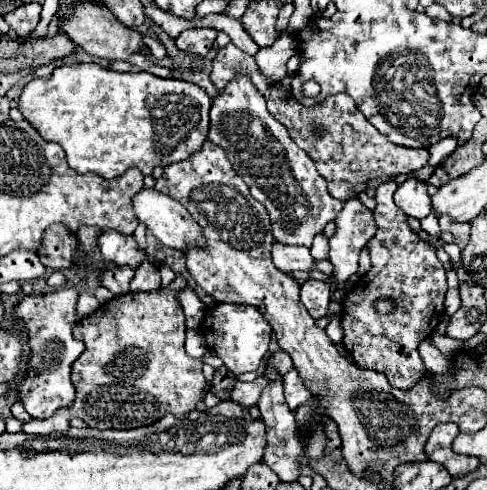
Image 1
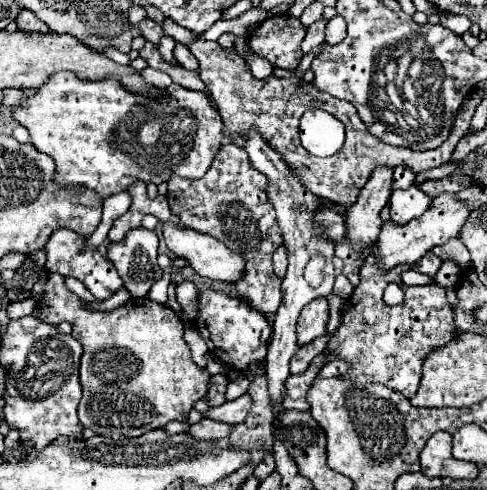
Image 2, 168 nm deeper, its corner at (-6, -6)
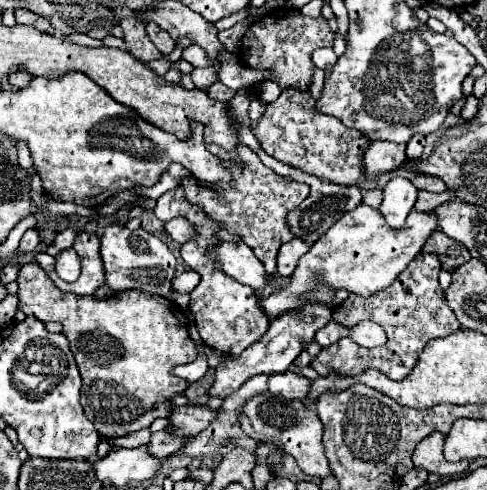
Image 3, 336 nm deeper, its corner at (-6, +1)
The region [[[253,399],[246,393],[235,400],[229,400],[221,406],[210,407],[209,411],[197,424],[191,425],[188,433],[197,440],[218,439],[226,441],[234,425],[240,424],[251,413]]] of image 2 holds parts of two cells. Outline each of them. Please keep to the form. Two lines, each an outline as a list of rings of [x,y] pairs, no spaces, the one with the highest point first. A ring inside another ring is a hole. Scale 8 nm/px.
[[[246,393],[239,396],[239,398],[235,398],[235,400],[224,402],[221,406],[210,407],[209,411],[204,414],[204,417],[237,425],[247,419],[247,416],[251,413],[252,406],[253,399]]]
[[[203,417],[197,424],[191,425],[188,433],[191,433],[197,440],[218,439],[226,441],[231,434],[234,424],[213,420],[210,417]]]

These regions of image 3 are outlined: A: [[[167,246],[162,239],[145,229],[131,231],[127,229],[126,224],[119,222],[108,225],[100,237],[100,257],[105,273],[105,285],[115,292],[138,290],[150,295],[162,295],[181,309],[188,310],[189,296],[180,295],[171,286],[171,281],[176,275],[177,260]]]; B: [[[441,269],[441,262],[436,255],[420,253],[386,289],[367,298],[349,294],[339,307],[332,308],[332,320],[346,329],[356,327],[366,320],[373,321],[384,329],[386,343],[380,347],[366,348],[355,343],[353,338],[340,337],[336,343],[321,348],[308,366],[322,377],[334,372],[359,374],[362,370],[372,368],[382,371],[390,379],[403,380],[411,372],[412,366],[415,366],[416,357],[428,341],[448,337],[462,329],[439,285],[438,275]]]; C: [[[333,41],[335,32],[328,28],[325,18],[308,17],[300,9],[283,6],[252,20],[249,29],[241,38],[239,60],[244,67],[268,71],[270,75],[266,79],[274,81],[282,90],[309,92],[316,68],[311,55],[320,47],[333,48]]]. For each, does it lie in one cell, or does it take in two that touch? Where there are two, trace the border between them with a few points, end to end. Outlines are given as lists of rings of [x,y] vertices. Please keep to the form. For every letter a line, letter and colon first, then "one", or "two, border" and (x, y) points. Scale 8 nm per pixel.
A: one
B: one
C: one

